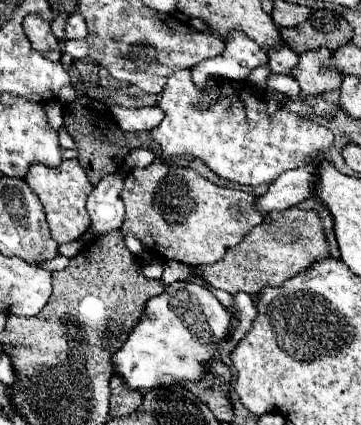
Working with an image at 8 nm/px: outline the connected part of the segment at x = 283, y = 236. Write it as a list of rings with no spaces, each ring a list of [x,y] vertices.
[[[298,207],[274,211],[264,217],[260,225],[256,225],[246,239],[242,239],[236,247],[232,247],[226,257],[214,265],[200,265],[204,271],[204,279],[230,295],[244,291],[248,295],[256,295],[266,285],[282,285],[292,275],[304,271],[312,261],[328,257],[328,243],[322,233],[322,223],[314,211],[302,211]]]

